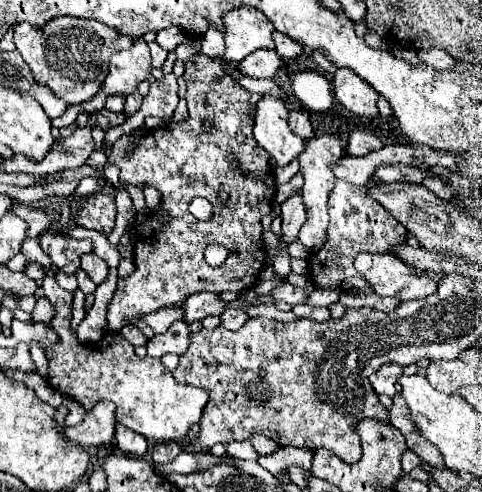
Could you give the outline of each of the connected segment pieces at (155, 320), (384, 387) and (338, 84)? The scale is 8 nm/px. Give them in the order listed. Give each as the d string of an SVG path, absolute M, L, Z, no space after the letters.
M165 307L159 309L157 313L145 315L145 323L151 327L171 327L175 321L185 319L185 309L183 307Z
M385 363L381 365L379 371L375 371L369 381L375 389L377 395L389 395L393 397L395 393L399 393L399 375L403 373L403 367L401 365L395 365L395 363Z
M337 69L333 75L333 91L337 101L341 101L355 115L375 117L377 111L377 91L369 89L361 77L357 77L351 69Z

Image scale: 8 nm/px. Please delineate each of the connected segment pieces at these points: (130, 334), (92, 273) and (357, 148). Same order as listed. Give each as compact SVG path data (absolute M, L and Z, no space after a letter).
M127 325L125 331L121 331L121 335L123 335L133 347L139 347L139 345L145 345L145 343L147 343L145 335L143 335L143 333L139 331L139 327L135 327L135 325Z
M87 253L85 257L81 257L81 269L93 279L95 285L101 285L109 275L107 263L103 259L99 259L95 253Z
M351 131L349 133L349 143L347 143L347 153L353 155L353 157L363 157L371 151L377 151L381 149L383 143L371 135L371 133L365 133L365 131Z

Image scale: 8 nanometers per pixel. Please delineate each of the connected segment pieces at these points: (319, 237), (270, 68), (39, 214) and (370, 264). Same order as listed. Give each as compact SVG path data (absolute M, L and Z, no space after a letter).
M323 133L319 137L313 137L305 143L305 151L299 155L301 159L301 173L305 177L305 185L303 185L303 197L305 197L305 207L307 207L307 221L303 223L301 231L299 231L299 241L307 247L307 251L317 253L321 249L321 245L325 243L327 237L327 223L329 223L329 215L327 215L327 199L329 193L333 189L335 177L331 171L331 165L337 163L337 159L341 159L345 153L343 149L343 141L339 135L335 133Z
M261 49L261 51L253 51L249 57L245 57L237 69L247 75L247 77L255 77L255 79L269 79L277 73L277 69L281 67L281 59L277 57L275 51L269 49Z
M13 203L13 205L9 207L9 211L17 213L17 217L25 219L25 223L29 225L29 237L41 235L41 233L47 231L49 225L51 225L49 215L43 213L41 209L35 209L35 207L29 207L29 205L23 205L23 203Z
M359 253L355 259L355 269L367 279L369 287L385 297L397 297L399 301L411 301L427 297L433 293L435 285L429 281L423 271L409 269L403 261L397 261L391 253L371 255Z

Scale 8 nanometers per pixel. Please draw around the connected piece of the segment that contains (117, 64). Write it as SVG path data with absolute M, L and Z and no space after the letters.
M137 39L131 49L119 51L109 61L109 75L105 77L103 91L107 95L129 95L151 73L151 55L143 39Z

